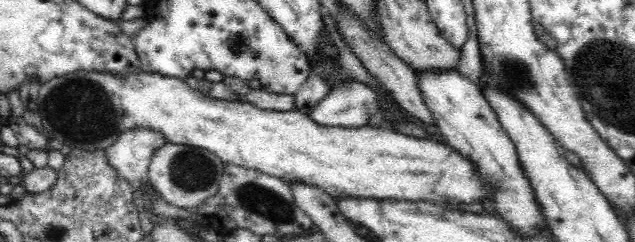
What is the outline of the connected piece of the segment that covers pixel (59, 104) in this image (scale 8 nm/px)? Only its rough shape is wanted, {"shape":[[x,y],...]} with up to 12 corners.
{"shape":[[78,70],[39,89],[50,140],[134,127],[332,198],[478,204],[448,143]]}

